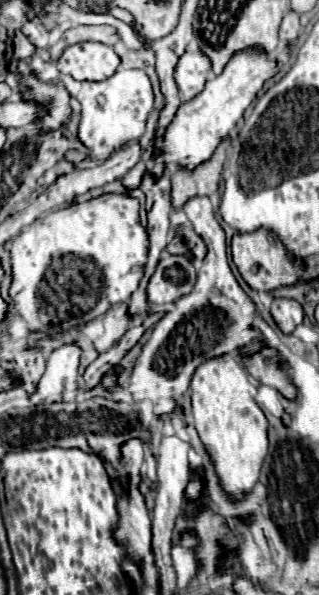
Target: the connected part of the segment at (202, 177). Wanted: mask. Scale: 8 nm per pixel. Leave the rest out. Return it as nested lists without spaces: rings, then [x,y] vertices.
[[[224,140],[214,156],[200,164],[196,170],[188,172],[182,168],[176,168],[172,172],[172,206],[176,210],[182,210],[182,206],[186,204],[186,200],[194,198],[194,196],[212,196],[218,190],[218,182],[220,182],[220,174],[222,174],[222,166],[226,160],[226,148],[228,148],[228,140]]]

